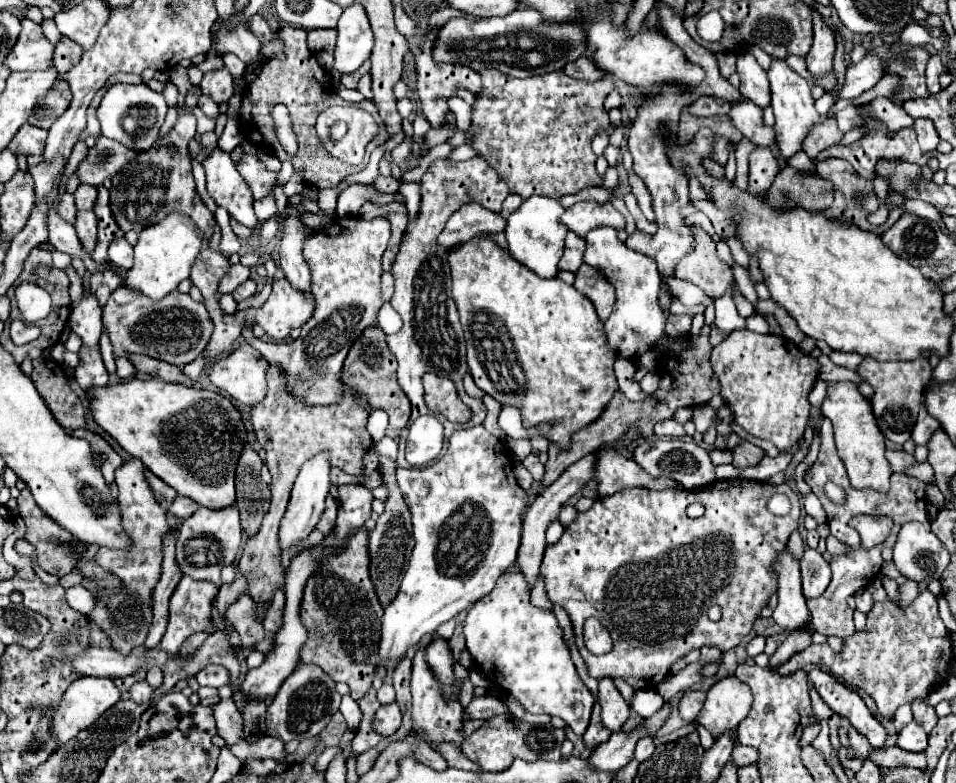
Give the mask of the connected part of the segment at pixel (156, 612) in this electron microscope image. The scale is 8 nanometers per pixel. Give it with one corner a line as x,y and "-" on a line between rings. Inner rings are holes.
167,533
165,535
163,573
161,573
161,579
159,579
159,583
155,587
155,593
153,593
153,623
149,627
149,635
147,635
147,641
145,641
147,649
155,649
159,645
161,637
165,635
167,619
169,619
169,599
171,599
177,583
183,577
181,569
177,569
177,563
173,561
175,539
177,539
177,533

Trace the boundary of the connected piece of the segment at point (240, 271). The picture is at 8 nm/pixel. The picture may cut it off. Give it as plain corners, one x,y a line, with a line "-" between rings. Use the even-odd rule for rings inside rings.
241,263
239,265
231,265
229,271
223,277
223,285
221,285
221,291
217,291
217,297
225,295
225,293
233,293
243,281
249,279
249,275
251,275
249,267
243,267

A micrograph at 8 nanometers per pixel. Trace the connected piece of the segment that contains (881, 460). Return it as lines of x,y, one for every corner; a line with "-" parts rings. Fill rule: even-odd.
835,383
827,387
827,399
821,407
823,417
831,419
835,429
835,443
839,449
839,457
845,463
849,481
855,489
877,489
877,491
889,491
889,477
891,477
891,465
885,459
885,443
883,433
877,427
873,407
869,399
865,399
855,383

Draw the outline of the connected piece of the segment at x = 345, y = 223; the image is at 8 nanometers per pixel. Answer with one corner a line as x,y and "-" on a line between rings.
337,217
337,221
333,221
329,227
311,233
311,237
305,241
303,255
311,267
311,289
317,299
317,309
303,325
299,339
267,343
255,337
251,326
242,332
245,341
249,341
269,363
281,365
287,375
289,389
311,405
341,401
341,367
353,339
377,323
377,311
383,305
381,257
387,249
389,229
391,225
385,217
377,217
373,221
363,221
359,217

